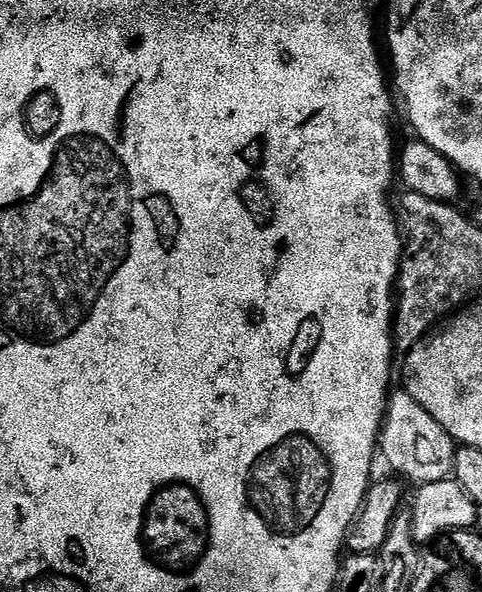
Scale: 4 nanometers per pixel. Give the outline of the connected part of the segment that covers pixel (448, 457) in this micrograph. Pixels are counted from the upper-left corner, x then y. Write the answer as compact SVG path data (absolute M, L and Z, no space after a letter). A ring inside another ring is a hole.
M399 389L389 396L385 408L384 426L381 427L380 453L387 463L404 478L415 484L433 483L452 475L457 444L426 409L414 401L407 390Z

